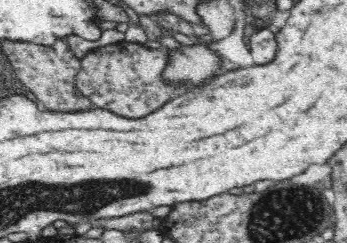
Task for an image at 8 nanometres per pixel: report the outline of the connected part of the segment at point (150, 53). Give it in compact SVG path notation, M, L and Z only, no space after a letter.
M123 40L91 50L80 59L80 64L75 83L84 98L89 99L95 107L109 109L121 117L145 117L147 113L153 113L183 94L183 88L175 88L161 80L161 71L167 65L165 48L153 50L143 44Z

